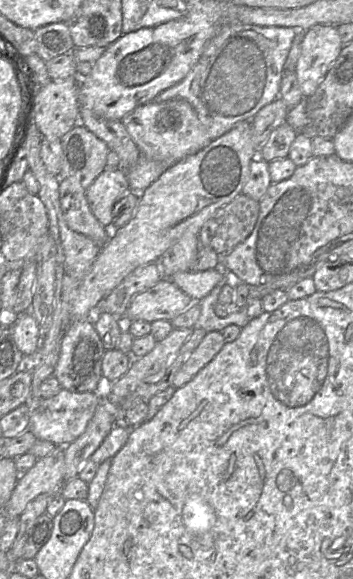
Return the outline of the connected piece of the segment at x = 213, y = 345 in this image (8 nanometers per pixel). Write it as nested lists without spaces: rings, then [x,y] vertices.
[[[220,331],[208,332],[176,373],[173,387],[178,389],[188,383],[202,368],[212,361],[224,344],[225,340]]]

